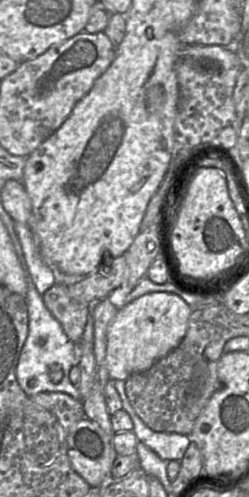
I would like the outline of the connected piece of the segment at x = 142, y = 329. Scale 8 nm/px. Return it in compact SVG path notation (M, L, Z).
M169 292L147 293L119 308L107 331L105 361L109 378L125 381L168 355L183 340L191 312L180 296Z

